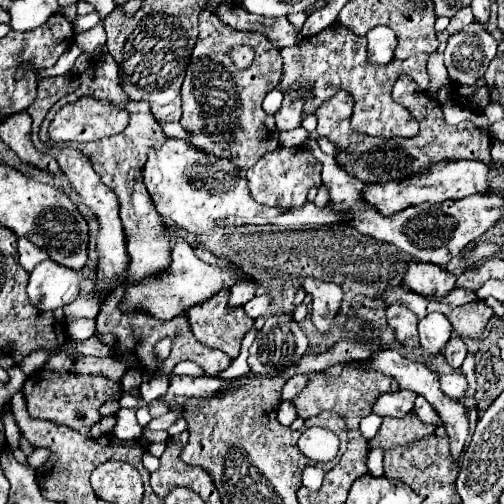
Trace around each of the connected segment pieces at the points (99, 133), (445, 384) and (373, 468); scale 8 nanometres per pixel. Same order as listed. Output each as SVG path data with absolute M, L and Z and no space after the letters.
M80 98L58 110L50 124L52 142L92 142L122 132L128 126L128 114L94 98Z
M458 372L446 374L446 376L440 376L440 388L446 396L460 400L464 396L464 392L468 390L468 382L466 382L464 374L458 374Z
M382 448L372 450L370 456L368 456L368 472L370 472L370 476L374 476L374 478L384 476L384 470L382 470L382 456L384 456L384 450L382 450Z

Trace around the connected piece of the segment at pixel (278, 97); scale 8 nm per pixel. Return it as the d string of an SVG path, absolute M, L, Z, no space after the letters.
M274 88L266 98L264 98L264 104L262 104L262 110L266 114L276 114L280 110L280 104L282 104L282 94L278 88Z

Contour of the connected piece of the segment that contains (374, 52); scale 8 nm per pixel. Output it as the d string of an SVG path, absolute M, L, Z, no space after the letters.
M372 28L368 34L368 60L374 64L388 64L394 58L396 34L392 28Z

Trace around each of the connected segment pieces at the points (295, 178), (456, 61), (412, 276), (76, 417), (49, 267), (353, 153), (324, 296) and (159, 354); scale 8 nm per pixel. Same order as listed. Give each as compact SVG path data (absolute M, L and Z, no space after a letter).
M276 148L276 152L268 152L268 156L262 156L256 166L246 170L248 186L252 192L252 198L258 204L276 206L276 208L300 208L300 204L306 202L306 194L312 186L320 186L322 178L322 164L306 150L306 148Z
M478 22L468 24L468 28L450 36L448 46L444 50L444 64L448 70L448 78L472 86L480 80L496 56L498 42L486 32L486 28Z
M418 262L418 264L410 264L410 268L404 276L404 284L406 284L406 288L410 288L412 292L416 292L420 296L440 298L454 290L456 276L442 270L436 264Z
M38 370L24 384L26 406L32 418L52 420L56 424L64 424L82 436L88 436L92 424L100 422L100 404L108 400L118 400L122 396L122 384L108 380L106 376L80 376L74 372L50 372Z
M48 258L30 272L28 298L38 310L48 312L48 310L64 308L76 296L78 296L76 270L66 268Z
M400 76L392 88L392 98L394 102L402 104L412 112L412 116L420 122L420 132L414 138L394 138L394 140L384 140L384 138L374 138L356 132L350 126L352 118L352 96L348 92L338 92L332 96L328 102L324 102L316 110L318 118L318 132L326 136L330 142L338 144L342 154L336 156L338 164L346 168L348 174L356 176L364 184L384 184L388 180L402 180L404 176L412 172L420 172L422 168L428 168L432 162L440 160L460 160L460 158L474 158L482 162L492 162L490 158L490 138L486 132L478 130L472 122L460 122L458 126L448 126L444 122L442 108L438 100L430 98L424 90L418 88L418 84L410 76Z
M302 280L304 290L312 296L312 322L320 332L328 332L332 326L332 318L340 310L340 302L344 298L342 288L324 280Z
M164 338L164 340L160 340L160 342L154 346L154 356L156 356L158 360L166 360L168 354L170 354L172 342L174 342L174 338Z

